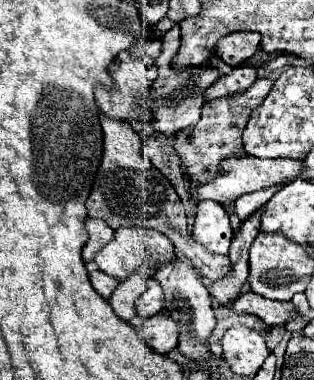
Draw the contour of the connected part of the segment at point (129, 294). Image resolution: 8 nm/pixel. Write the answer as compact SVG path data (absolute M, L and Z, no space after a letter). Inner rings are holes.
M133 272L129 274L125 280L119 282L119 286L113 290L109 304L115 310L115 314L119 318L123 318L125 322L135 324L135 302L139 298L139 294L143 294L145 290L145 276L141 272Z

